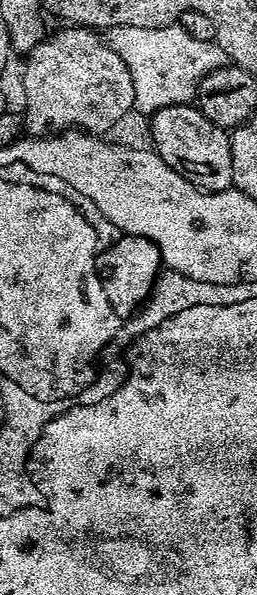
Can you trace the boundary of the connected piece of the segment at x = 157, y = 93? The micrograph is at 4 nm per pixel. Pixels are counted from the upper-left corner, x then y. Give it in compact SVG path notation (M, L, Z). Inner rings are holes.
M178 24L153 29L112 27L108 30L107 40L108 46L118 53L130 71L134 89L133 109L145 115L152 115L169 105L192 102L198 94L200 81L229 61L218 43L190 37Z

